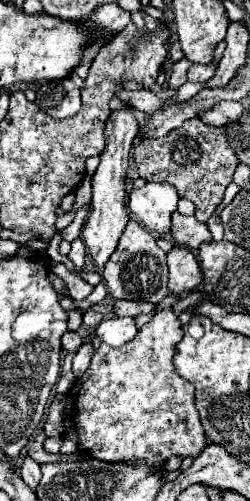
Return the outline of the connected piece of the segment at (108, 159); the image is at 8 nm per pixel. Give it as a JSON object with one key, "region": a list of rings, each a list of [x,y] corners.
{"region":[[[129,104],[123,110],[113,110],[109,120],[105,122],[105,148],[101,152],[101,164],[97,166],[97,170],[93,174],[91,214],[81,232],[81,240],[89,248],[89,254],[95,260],[97,268],[103,268],[105,262],[109,260],[109,256],[115,252],[117,242],[129,222],[129,212],[125,208],[125,200],[127,200],[125,178],[127,178],[127,166],[129,166],[129,158],[131,158],[131,146],[133,146],[137,132],[139,132],[139,124],[137,124]]]}

